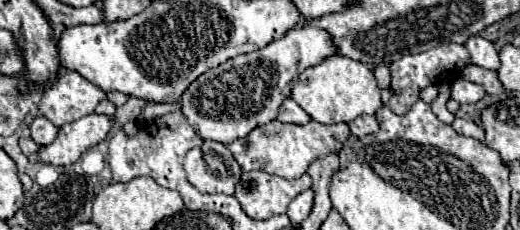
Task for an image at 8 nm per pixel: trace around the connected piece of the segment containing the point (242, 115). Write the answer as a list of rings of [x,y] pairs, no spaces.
[[[295,25],[281,39],[271,41],[265,49],[237,55],[223,65],[197,77],[181,97],[183,115],[195,127],[201,139],[213,139],[223,145],[249,135],[255,127],[277,119],[281,103],[291,95],[301,71],[317,65],[321,59],[335,55],[327,31]]]

